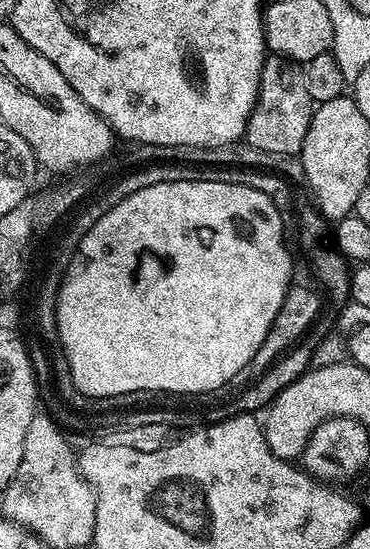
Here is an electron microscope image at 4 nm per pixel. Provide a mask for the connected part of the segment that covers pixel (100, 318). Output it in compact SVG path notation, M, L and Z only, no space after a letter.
M200 179L199 181L163 181L159 185L147 185L147 189L139 189L135 193L123 197L123 201L119 201L119 205L115 205L107 213L103 213L103 217L99 217L99 221L95 221L95 225L91 225L91 229L83 237L83 241L79 241L79 247L74 251L74 256L57 291L56 342L61 343L62 349L65 350L63 358L69 367L69 375L73 379L74 386L93 399L111 397L119 393L127 393L133 397L136 396L136 391L166 391L169 395L184 397L217 390L224 383L231 381L239 373L239 369L243 369L252 357L259 353L259 349L264 344L264 339L272 328L276 315L280 313L284 298L287 297L289 288L295 279L293 278L293 259L289 256L288 249L285 248L285 223L281 220L281 209L278 203L271 201L271 197L267 197L267 193L263 193L259 189L251 189L247 185L231 185L227 181L203 181Z

